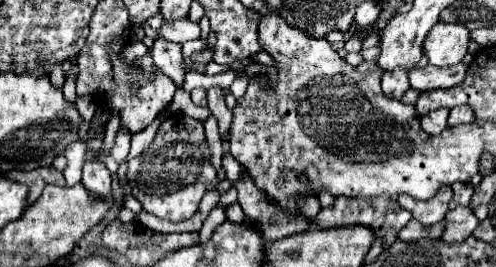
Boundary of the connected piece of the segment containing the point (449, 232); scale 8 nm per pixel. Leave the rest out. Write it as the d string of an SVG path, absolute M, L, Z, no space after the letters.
M456 207L456 209L448 211L444 221L446 221L446 227L444 227L444 235L440 237L444 243L464 241L480 225L480 221L474 217L472 209L468 209L468 207Z

